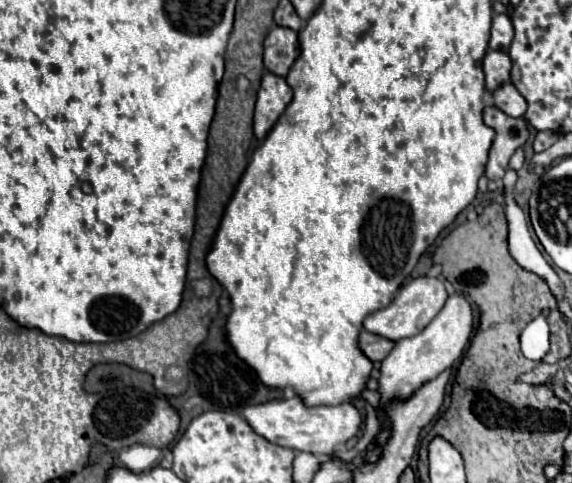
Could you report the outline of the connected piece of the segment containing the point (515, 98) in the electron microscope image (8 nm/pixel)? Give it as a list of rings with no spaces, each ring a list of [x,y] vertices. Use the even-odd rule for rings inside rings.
[[[512,82],[502,84],[494,94],[494,106],[498,106],[502,112],[506,112],[508,116],[524,116],[526,112],[526,100],[524,96],[514,88]]]

